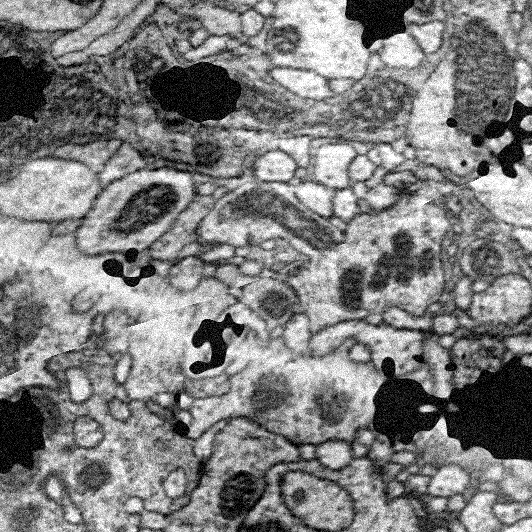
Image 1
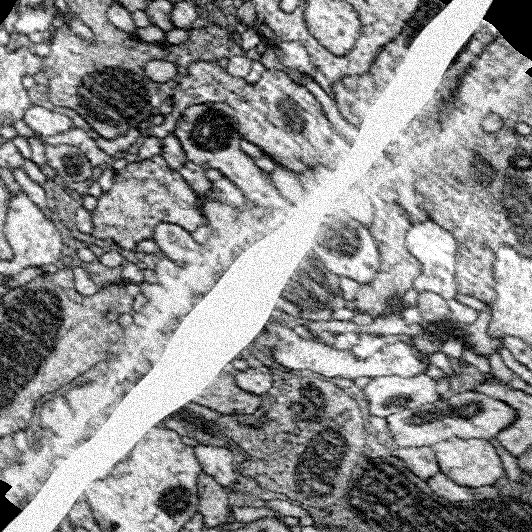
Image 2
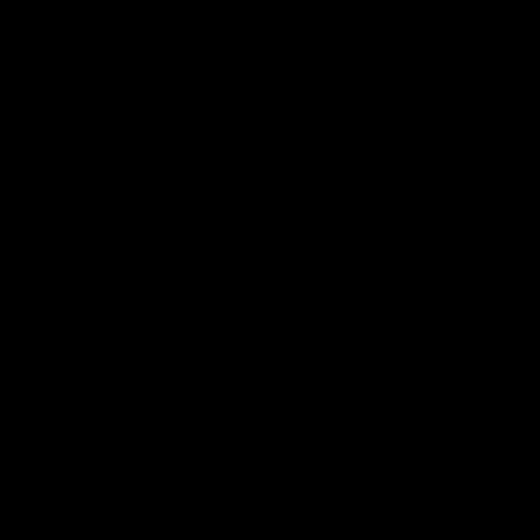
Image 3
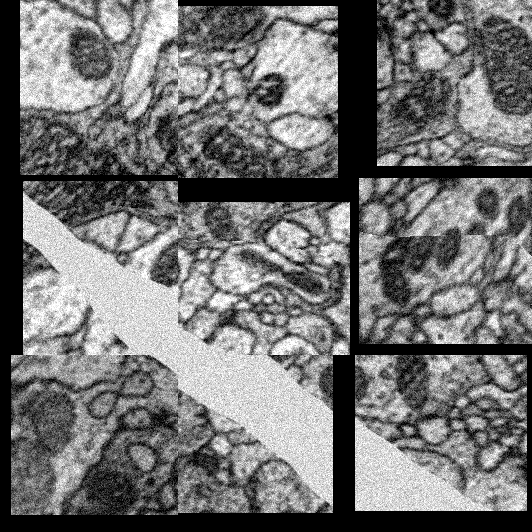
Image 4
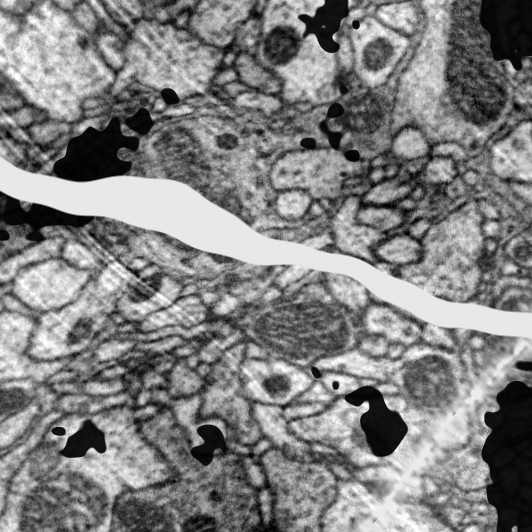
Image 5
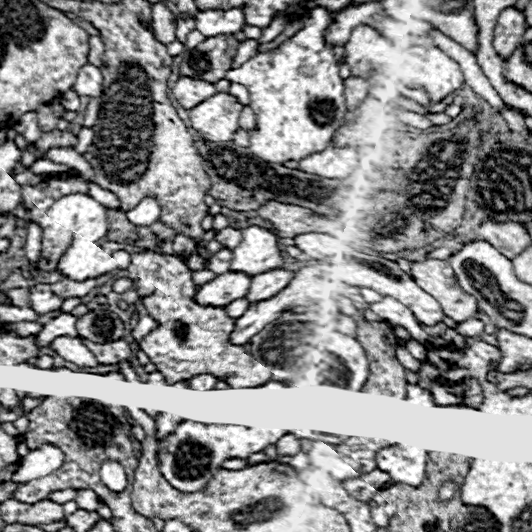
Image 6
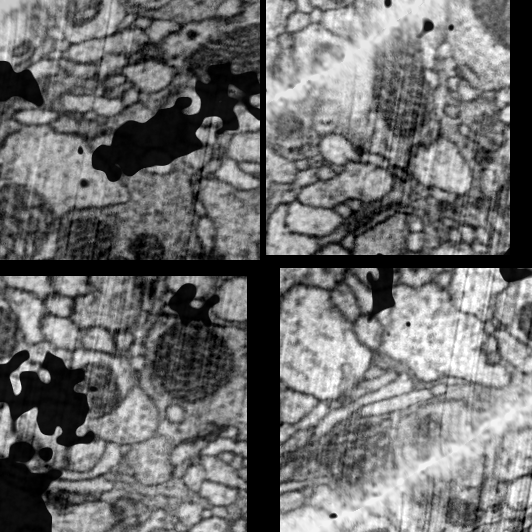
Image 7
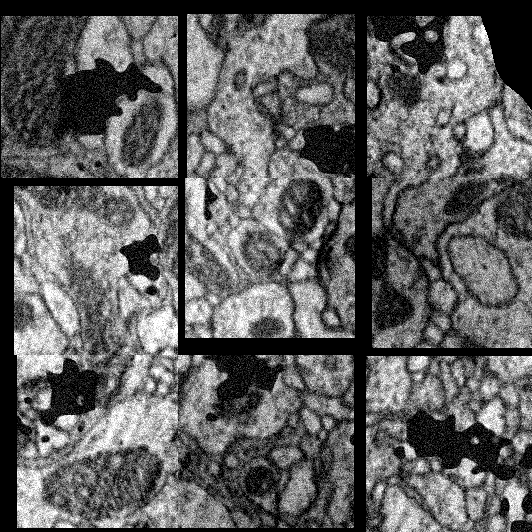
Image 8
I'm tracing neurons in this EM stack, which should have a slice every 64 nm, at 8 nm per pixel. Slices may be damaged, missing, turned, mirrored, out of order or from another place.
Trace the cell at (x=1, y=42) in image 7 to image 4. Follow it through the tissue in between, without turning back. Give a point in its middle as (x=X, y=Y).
(x=166, y=269)

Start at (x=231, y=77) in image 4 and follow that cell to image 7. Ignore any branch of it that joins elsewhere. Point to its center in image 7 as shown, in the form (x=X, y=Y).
(x=503, y=306)

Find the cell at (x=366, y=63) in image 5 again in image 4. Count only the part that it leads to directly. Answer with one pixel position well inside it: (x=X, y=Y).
(x=428, y=54)

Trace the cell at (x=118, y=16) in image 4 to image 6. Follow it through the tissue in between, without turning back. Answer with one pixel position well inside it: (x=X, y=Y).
(x=509, y=28)

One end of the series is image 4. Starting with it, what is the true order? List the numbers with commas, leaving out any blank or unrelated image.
4, 1, 8, 6, 2, 5, 7

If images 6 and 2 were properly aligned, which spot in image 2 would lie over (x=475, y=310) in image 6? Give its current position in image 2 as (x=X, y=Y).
(x=430, y=392)

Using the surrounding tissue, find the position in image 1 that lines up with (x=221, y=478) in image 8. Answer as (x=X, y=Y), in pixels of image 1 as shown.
(x=473, y=222)

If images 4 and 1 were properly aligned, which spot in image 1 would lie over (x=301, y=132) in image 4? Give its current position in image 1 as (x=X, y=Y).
(x=312, y=86)

